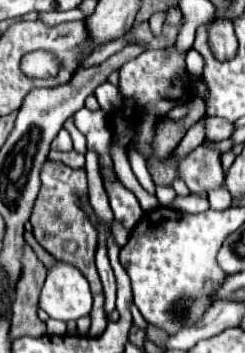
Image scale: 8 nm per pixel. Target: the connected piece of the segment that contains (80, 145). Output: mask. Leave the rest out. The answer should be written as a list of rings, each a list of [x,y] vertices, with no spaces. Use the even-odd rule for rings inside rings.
[[[72,118],[70,120],[66,120],[66,124],[64,124],[64,128],[68,128],[70,130],[70,136],[72,136],[72,140],[74,140],[74,150],[76,152],[80,152],[80,154],[86,154],[86,138],[78,132],[78,128],[76,126],[72,126]]]

